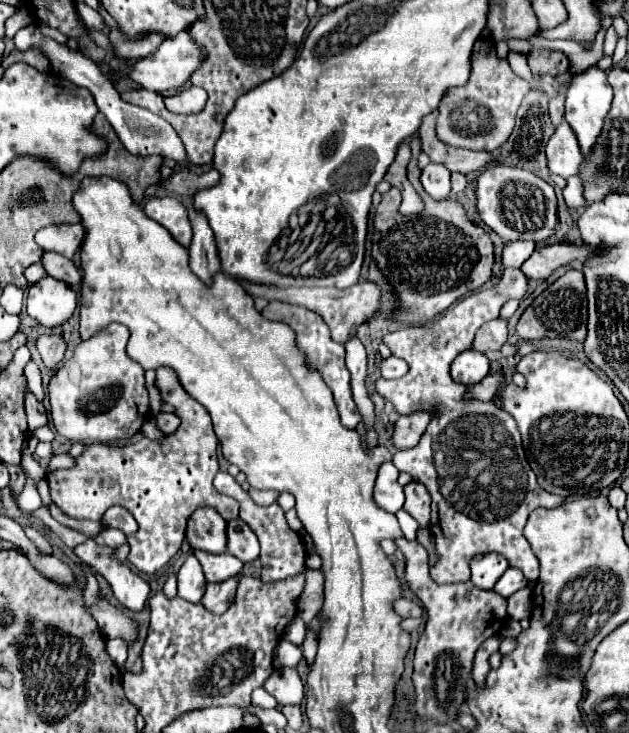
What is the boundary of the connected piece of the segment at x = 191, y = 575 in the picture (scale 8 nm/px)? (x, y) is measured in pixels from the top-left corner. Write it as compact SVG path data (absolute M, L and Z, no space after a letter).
M193 554L181 566L181 570L177 574L177 580L179 580L179 596L183 600L193 602L193 604L201 602L207 582L205 582L205 576L203 576L201 564Z

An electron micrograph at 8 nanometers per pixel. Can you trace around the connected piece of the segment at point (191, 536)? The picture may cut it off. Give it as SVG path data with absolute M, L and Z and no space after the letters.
M199 508L187 522L187 540L193 550L207 550L213 554L225 552L227 522L213 508Z

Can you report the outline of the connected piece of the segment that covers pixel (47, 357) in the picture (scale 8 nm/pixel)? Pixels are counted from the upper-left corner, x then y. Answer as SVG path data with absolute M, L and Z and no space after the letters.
M41 336L37 340L37 348L41 352L41 358L43 358L45 368L53 370L53 368L57 368L61 364L67 346L61 340L61 336Z

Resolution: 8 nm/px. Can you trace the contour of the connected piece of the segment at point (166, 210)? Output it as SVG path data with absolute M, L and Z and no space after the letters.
M151 196L145 200L143 210L149 218L165 226L181 246L187 248L191 244L193 232L191 232L187 208L181 200L177 200L175 196Z

